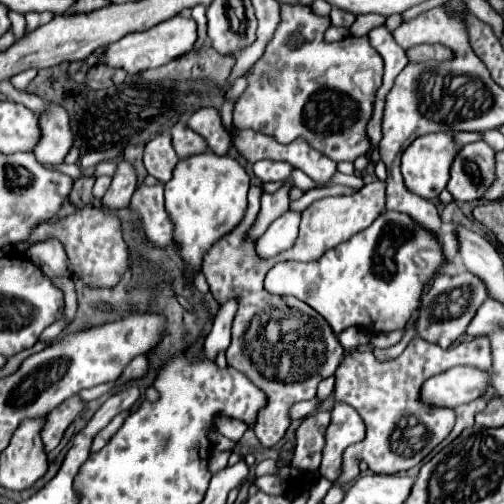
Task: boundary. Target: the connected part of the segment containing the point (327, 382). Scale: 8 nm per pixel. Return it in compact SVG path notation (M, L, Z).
M331 376L331 378L325 378L321 384L319 384L319 390L317 390L317 400L319 400L319 406L331 396L331 392L333 392L333 382L335 382L335 378Z

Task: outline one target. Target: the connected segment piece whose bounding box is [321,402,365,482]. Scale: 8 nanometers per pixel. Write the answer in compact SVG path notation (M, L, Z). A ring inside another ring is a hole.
M335 404L331 412L331 424L325 430L325 446L321 460L321 476L335 480L341 470L341 454L351 442L365 438L365 424L361 416L347 404Z

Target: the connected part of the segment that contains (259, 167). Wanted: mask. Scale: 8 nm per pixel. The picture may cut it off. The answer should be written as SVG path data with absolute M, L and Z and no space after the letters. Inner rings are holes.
M259 160L253 164L253 172L261 182L279 182L287 180L293 166L287 166L287 162L271 162L271 160Z

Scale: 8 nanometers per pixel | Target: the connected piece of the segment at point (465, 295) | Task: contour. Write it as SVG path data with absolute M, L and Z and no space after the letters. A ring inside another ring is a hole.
M461 272L457 276L439 276L431 284L429 292L421 298L421 310L417 310L415 318L415 334L427 342L439 344L441 348L449 348L463 332L467 324L473 320L477 306L481 306L487 298L487 290L483 290L483 282L475 278L471 272Z

